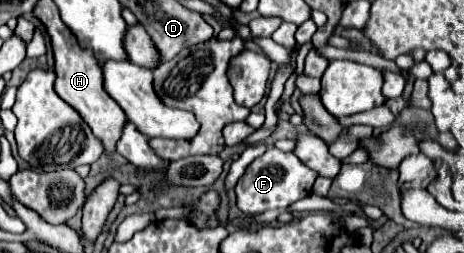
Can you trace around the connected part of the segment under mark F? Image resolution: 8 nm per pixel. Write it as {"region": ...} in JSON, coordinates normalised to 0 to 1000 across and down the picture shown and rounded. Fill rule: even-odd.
{"region":[[[580,581],[571,597],[571,613],[550,628],[532,660],[524,700],[511,715],[511,739],[506,739],[511,818],[537,850],[554,850],[554,842],[567,842],[580,826],[619,826],[623,810],[631,810],[636,794],[644,794],[670,763],[670,739],[683,700],[688,700],[688,684],[670,676],[662,652],[653,652],[631,605],[614,605],[593,581]]]}

